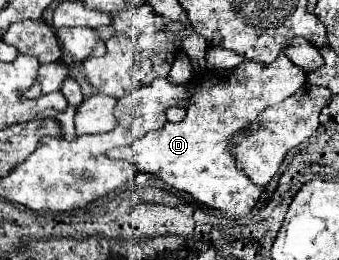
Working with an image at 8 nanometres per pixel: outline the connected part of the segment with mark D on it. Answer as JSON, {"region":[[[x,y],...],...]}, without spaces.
{"region":[[[281,53],[273,63],[241,63],[233,69],[205,73],[198,82],[193,92],[193,105],[189,105],[183,121],[165,123],[161,129],[149,131],[139,139],[147,141],[147,145],[135,143],[135,151],[133,145],[129,145],[111,149],[107,157],[135,163],[141,171],[145,167],[147,173],[153,173],[165,185],[193,195],[195,201],[233,217],[243,217],[259,203],[261,189],[237,169],[229,151],[231,135],[251,125],[265,107],[293,95],[305,83],[305,71]]]}

